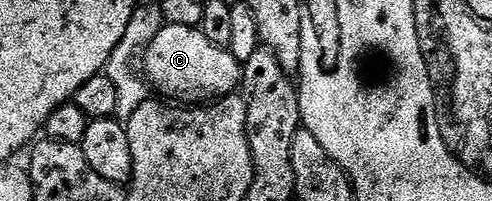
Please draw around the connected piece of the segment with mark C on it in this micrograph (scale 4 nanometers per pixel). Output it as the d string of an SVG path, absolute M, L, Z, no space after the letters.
M168 24L151 41L145 51L143 71L150 84L162 91L166 100L181 105L205 105L226 95L234 94L241 86L243 64L224 47L211 45L196 27Z

